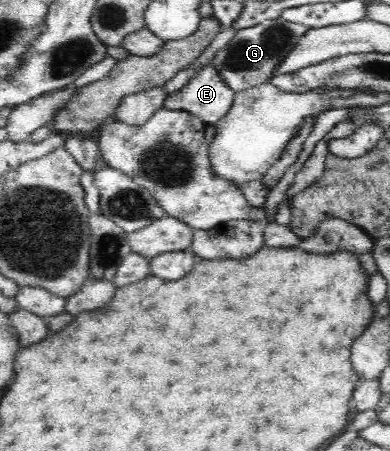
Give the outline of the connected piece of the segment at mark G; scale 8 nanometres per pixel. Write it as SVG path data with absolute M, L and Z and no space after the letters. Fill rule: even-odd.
M283 18L262 21L259 25L236 31L236 35L224 49L216 53L212 61L218 66L228 86L235 93L240 93L244 89L270 82L271 73L277 63L280 63L294 49L296 43L308 31L309 28L306 25L294 24Z

